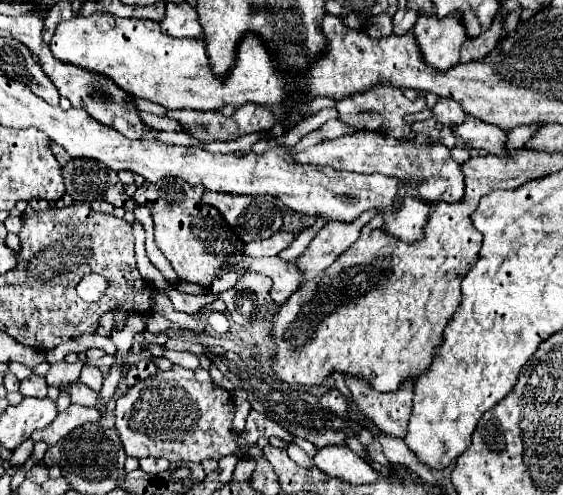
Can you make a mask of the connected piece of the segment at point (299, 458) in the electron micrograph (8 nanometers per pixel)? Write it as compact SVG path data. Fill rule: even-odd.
M290 443L288 445L288 457L296 463L296 465L300 465L300 467L304 467L304 469L312 469L314 467L314 463L312 463L312 459L298 447L298 445L294 445L294 443Z

